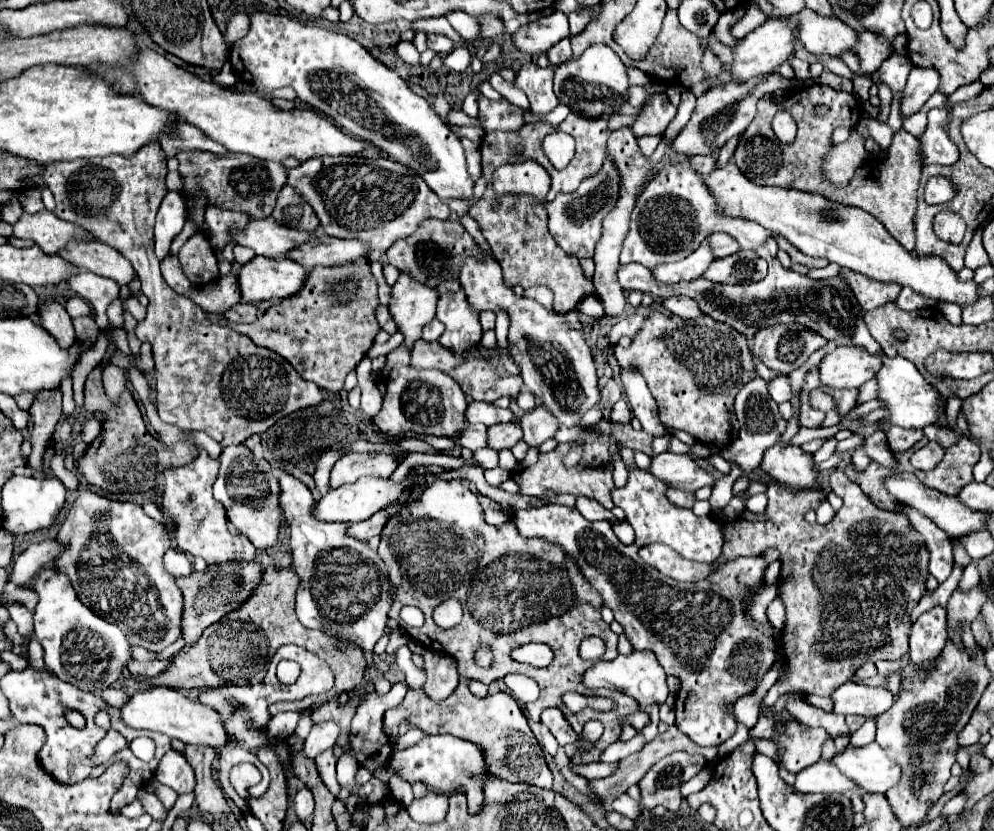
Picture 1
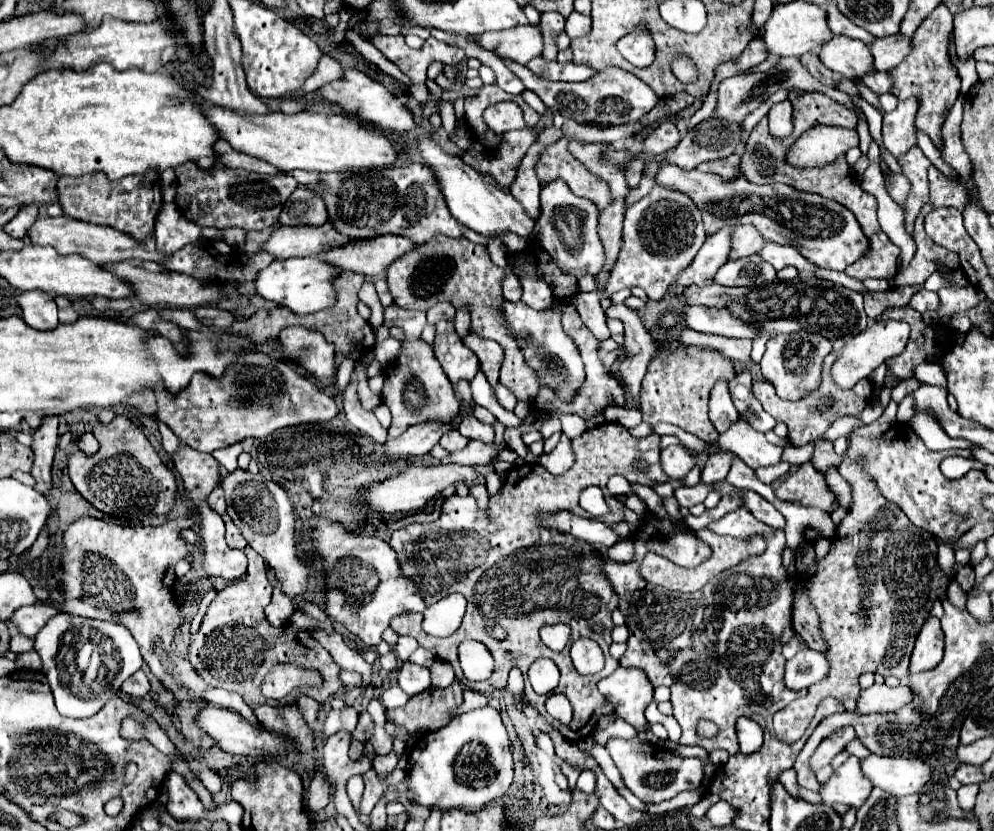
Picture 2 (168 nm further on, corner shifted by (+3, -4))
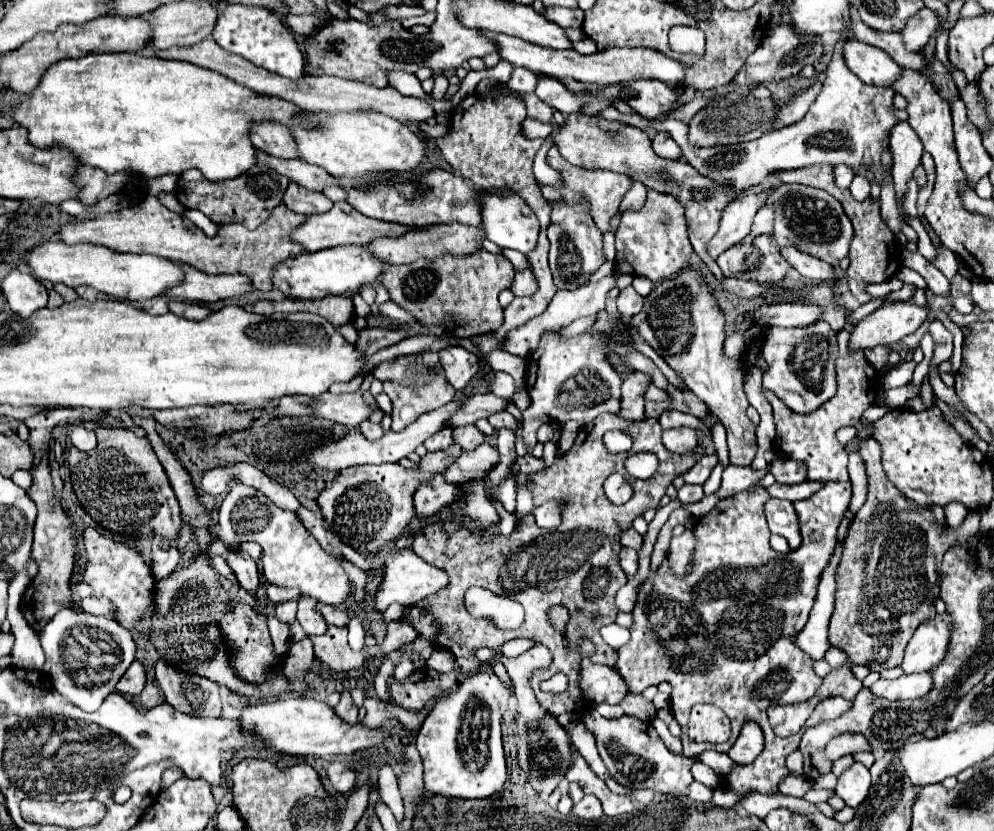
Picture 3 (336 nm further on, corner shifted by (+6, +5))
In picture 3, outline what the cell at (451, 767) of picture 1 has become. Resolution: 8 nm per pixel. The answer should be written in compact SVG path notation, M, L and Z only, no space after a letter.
M484 664L478 672L470 672L456 690L438 698L438 704L430 710L416 738L416 748L424 764L424 786L432 794L454 796L454 798L488 798L494 792L502 790L508 780L508 768L504 762L502 732L500 722L508 708L512 690Z

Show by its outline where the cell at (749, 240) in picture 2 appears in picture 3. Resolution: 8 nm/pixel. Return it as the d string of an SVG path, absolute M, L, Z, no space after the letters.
M764 206L758 210L754 222L752 222L752 232L754 236L758 234L772 234L772 228L774 228L774 210L770 206Z

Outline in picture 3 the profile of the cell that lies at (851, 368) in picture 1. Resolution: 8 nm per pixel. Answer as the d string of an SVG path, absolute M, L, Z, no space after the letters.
M886 302L882 308L856 324L850 336L852 350L868 350L878 344L890 346L916 332L928 318L930 308L912 302Z

